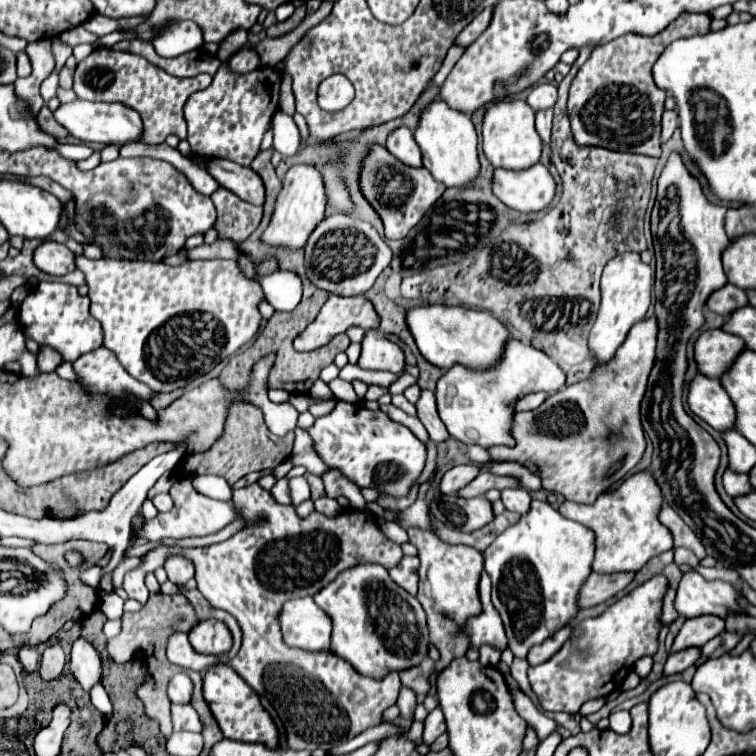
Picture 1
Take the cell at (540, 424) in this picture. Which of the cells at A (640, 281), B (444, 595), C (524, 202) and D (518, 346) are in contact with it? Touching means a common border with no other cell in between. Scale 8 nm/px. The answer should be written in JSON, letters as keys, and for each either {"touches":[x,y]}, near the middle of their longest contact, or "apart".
{"A":{"touches":[622,343]},"B":"apart","C":"apart","D":{"touches":[512,436]}}

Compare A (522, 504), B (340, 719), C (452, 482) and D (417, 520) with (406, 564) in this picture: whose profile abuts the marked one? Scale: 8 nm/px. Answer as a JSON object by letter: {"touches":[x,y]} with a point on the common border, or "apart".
{"A":"apart","B":{"touches":[396,563]},"C":"apart","D":"apart"}

